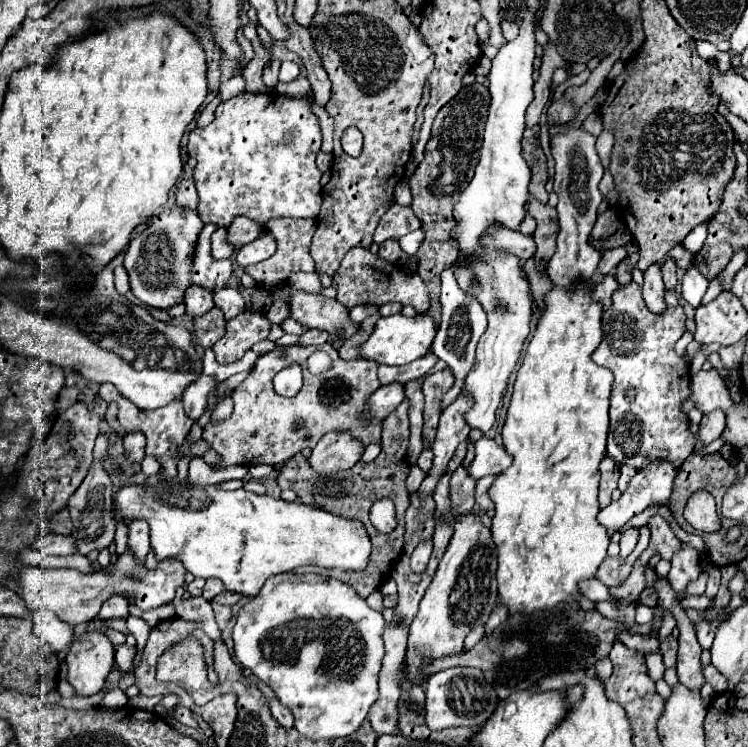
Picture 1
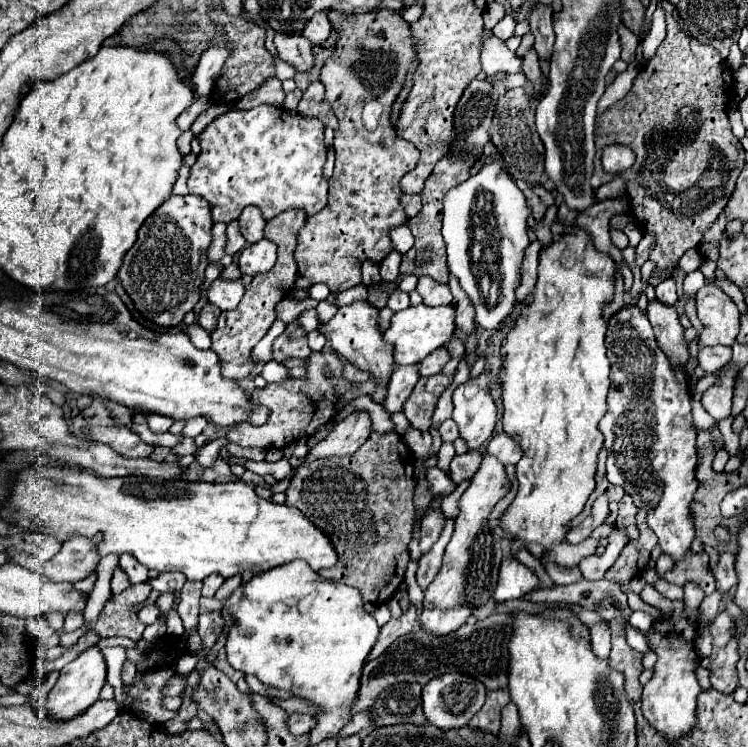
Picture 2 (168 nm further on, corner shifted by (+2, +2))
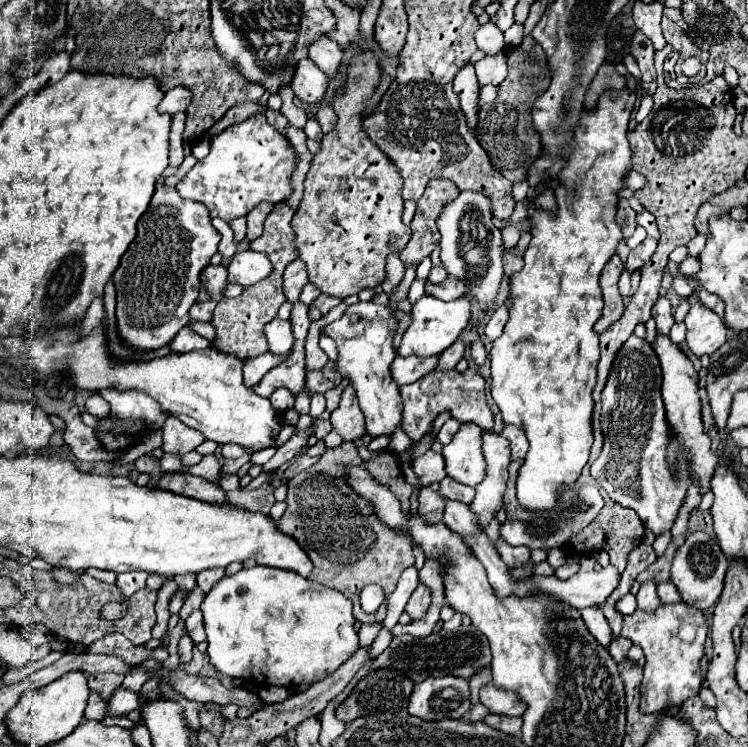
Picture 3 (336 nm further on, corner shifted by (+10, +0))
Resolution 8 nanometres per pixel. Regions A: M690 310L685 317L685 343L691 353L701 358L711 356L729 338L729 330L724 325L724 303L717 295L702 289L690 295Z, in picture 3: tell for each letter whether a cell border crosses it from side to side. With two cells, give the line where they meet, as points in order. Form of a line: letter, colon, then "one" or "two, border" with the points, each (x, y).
A: two, border (694, 294), (701, 305), (722, 317)

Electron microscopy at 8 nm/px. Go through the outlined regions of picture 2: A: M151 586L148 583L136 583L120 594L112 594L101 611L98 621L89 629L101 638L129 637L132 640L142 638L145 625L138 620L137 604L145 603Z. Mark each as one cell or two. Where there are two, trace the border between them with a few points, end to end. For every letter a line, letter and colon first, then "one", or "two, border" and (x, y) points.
A: one

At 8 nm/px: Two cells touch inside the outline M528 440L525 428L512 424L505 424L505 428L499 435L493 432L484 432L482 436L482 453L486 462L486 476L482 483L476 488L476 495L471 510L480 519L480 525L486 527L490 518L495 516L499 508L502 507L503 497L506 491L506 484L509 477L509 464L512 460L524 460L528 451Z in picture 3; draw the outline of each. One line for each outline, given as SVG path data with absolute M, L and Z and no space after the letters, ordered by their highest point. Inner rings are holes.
M505 424L505 428L500 435L509 441L512 460L524 460L529 447L525 428Z
M493 432L483 433L482 453L486 462L486 476L485 480L477 485L471 510L478 515L480 525L484 528L504 504L503 497L512 457L509 441Z

